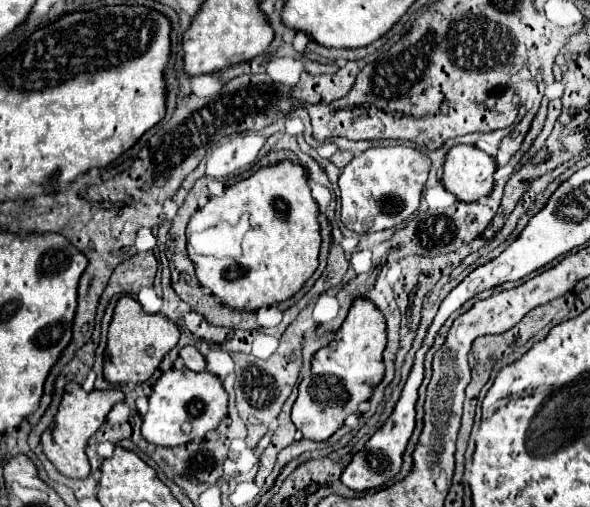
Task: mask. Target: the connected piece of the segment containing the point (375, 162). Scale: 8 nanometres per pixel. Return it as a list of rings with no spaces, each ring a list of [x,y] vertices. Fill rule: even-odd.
[[[400,144],[368,148],[354,156],[338,178],[344,226],[356,234],[402,226],[420,206],[430,166],[432,162],[426,152]]]

